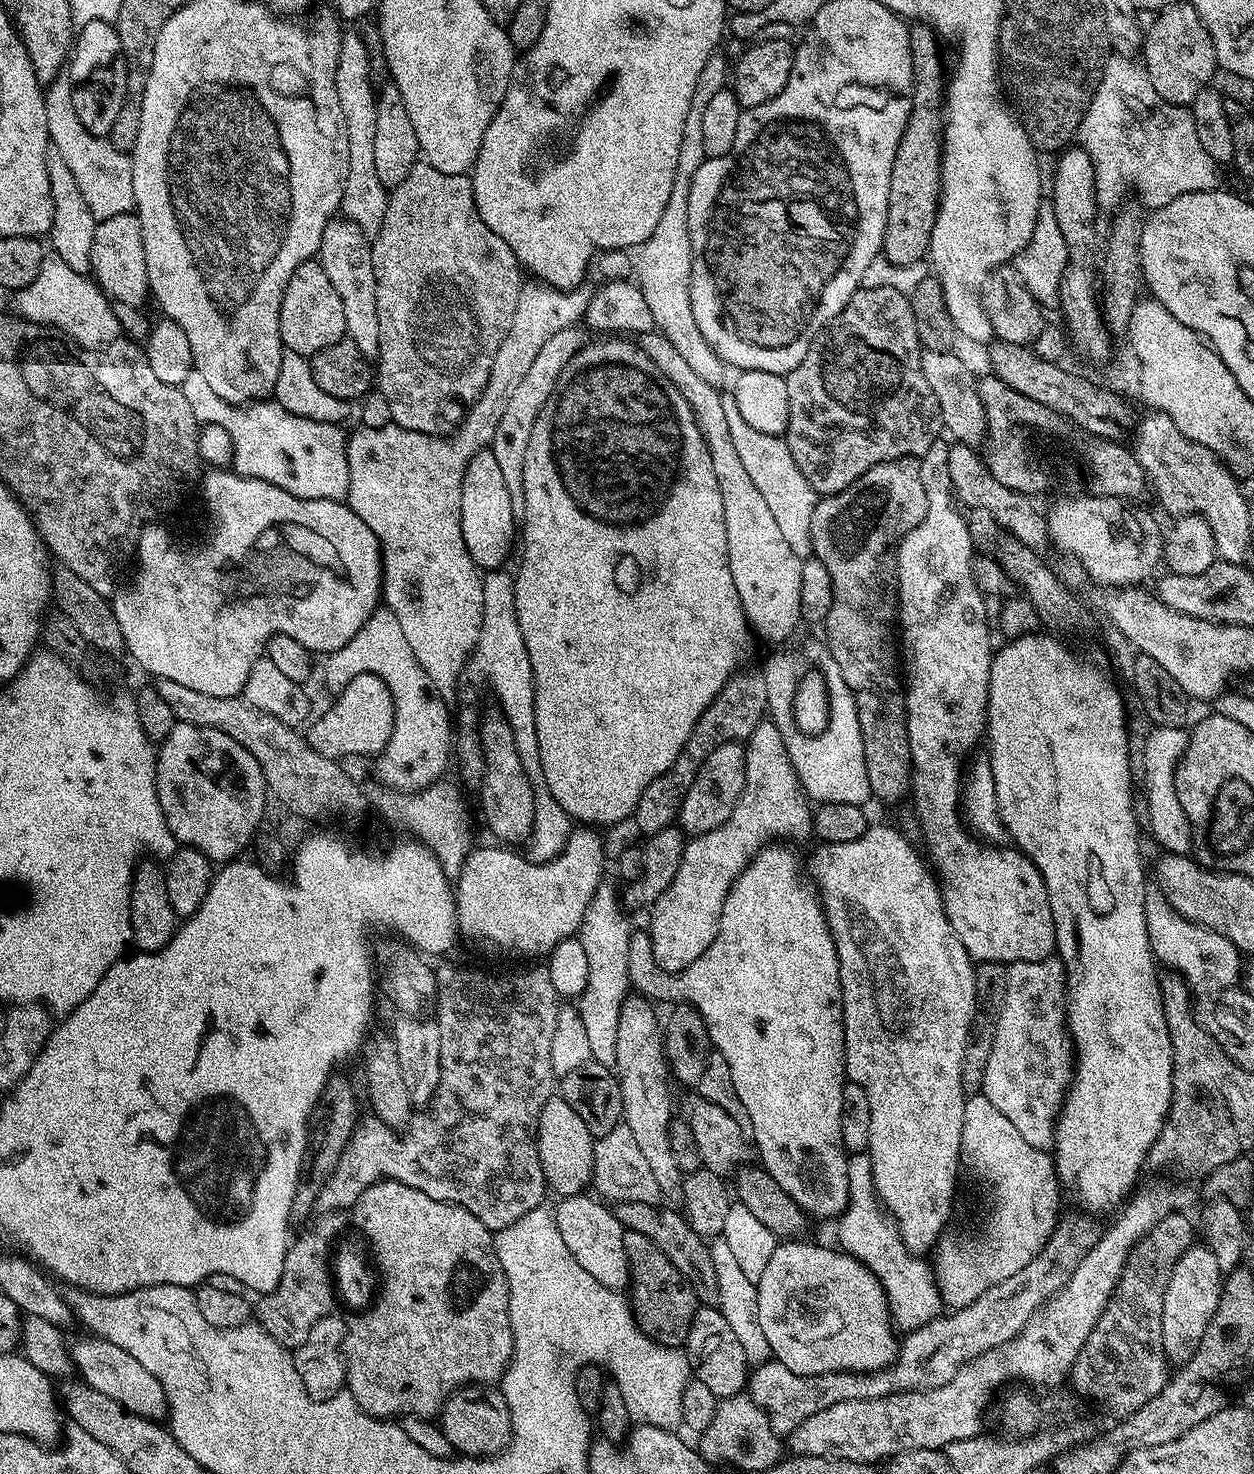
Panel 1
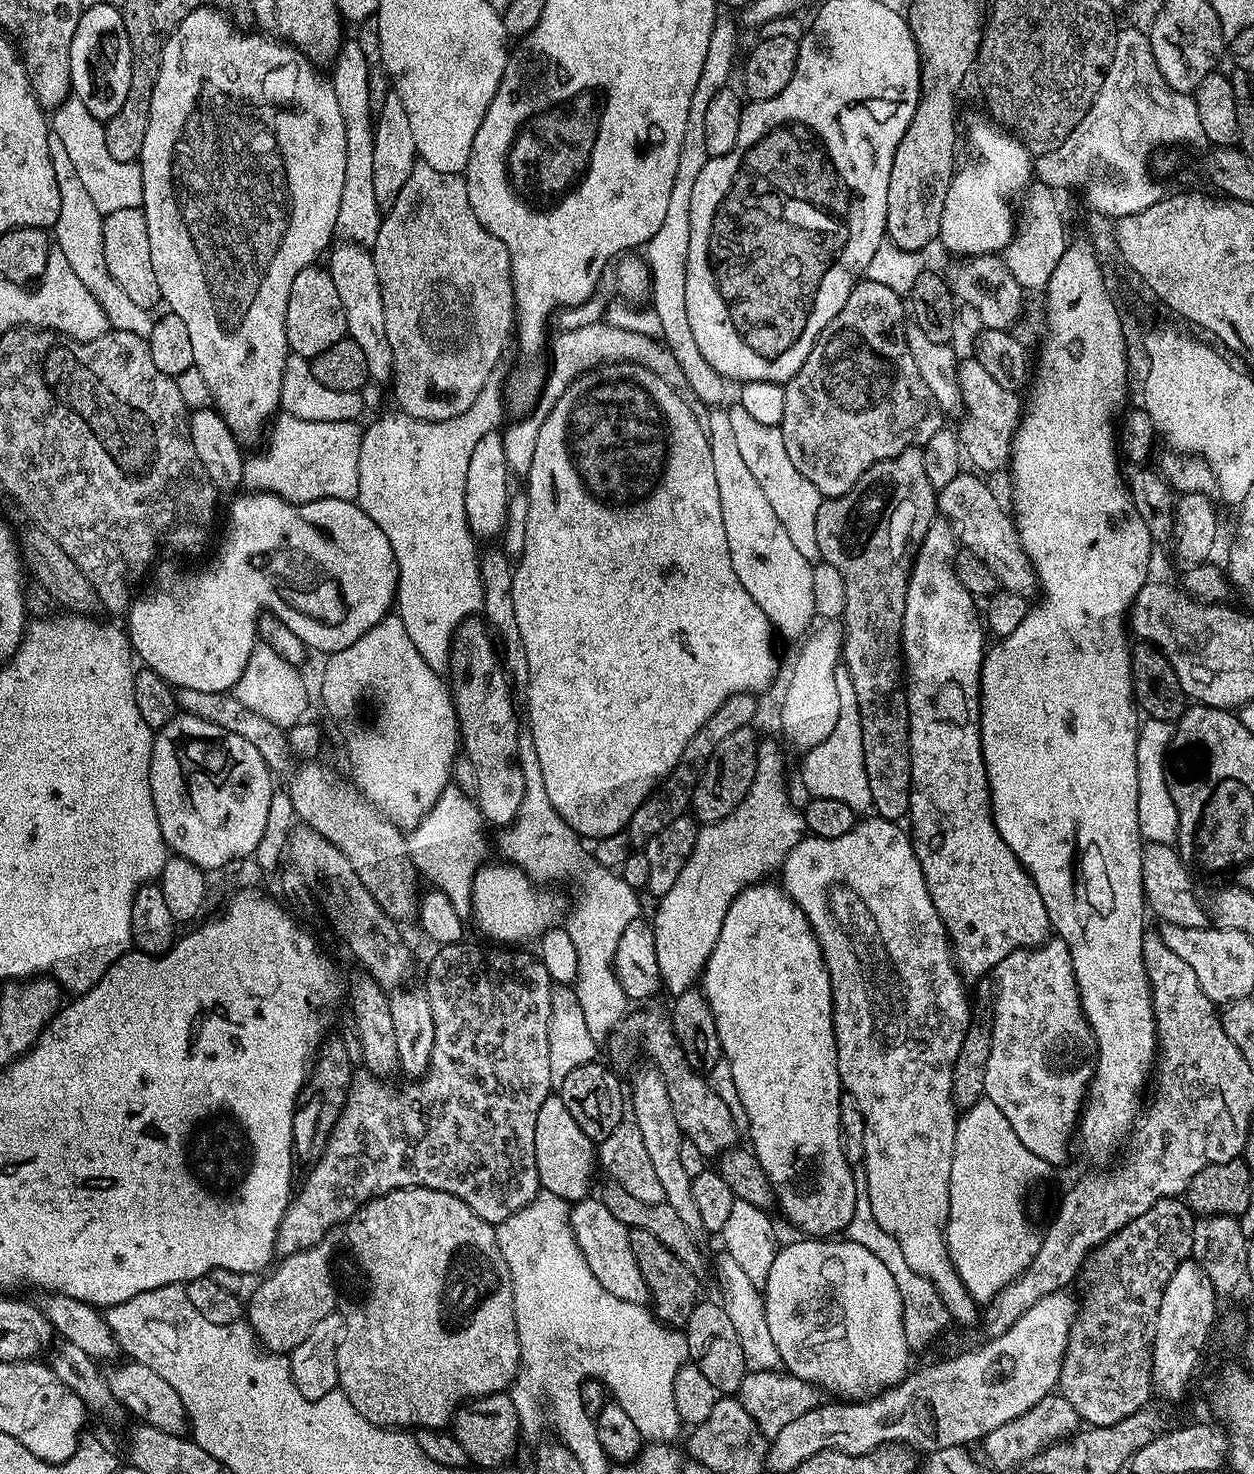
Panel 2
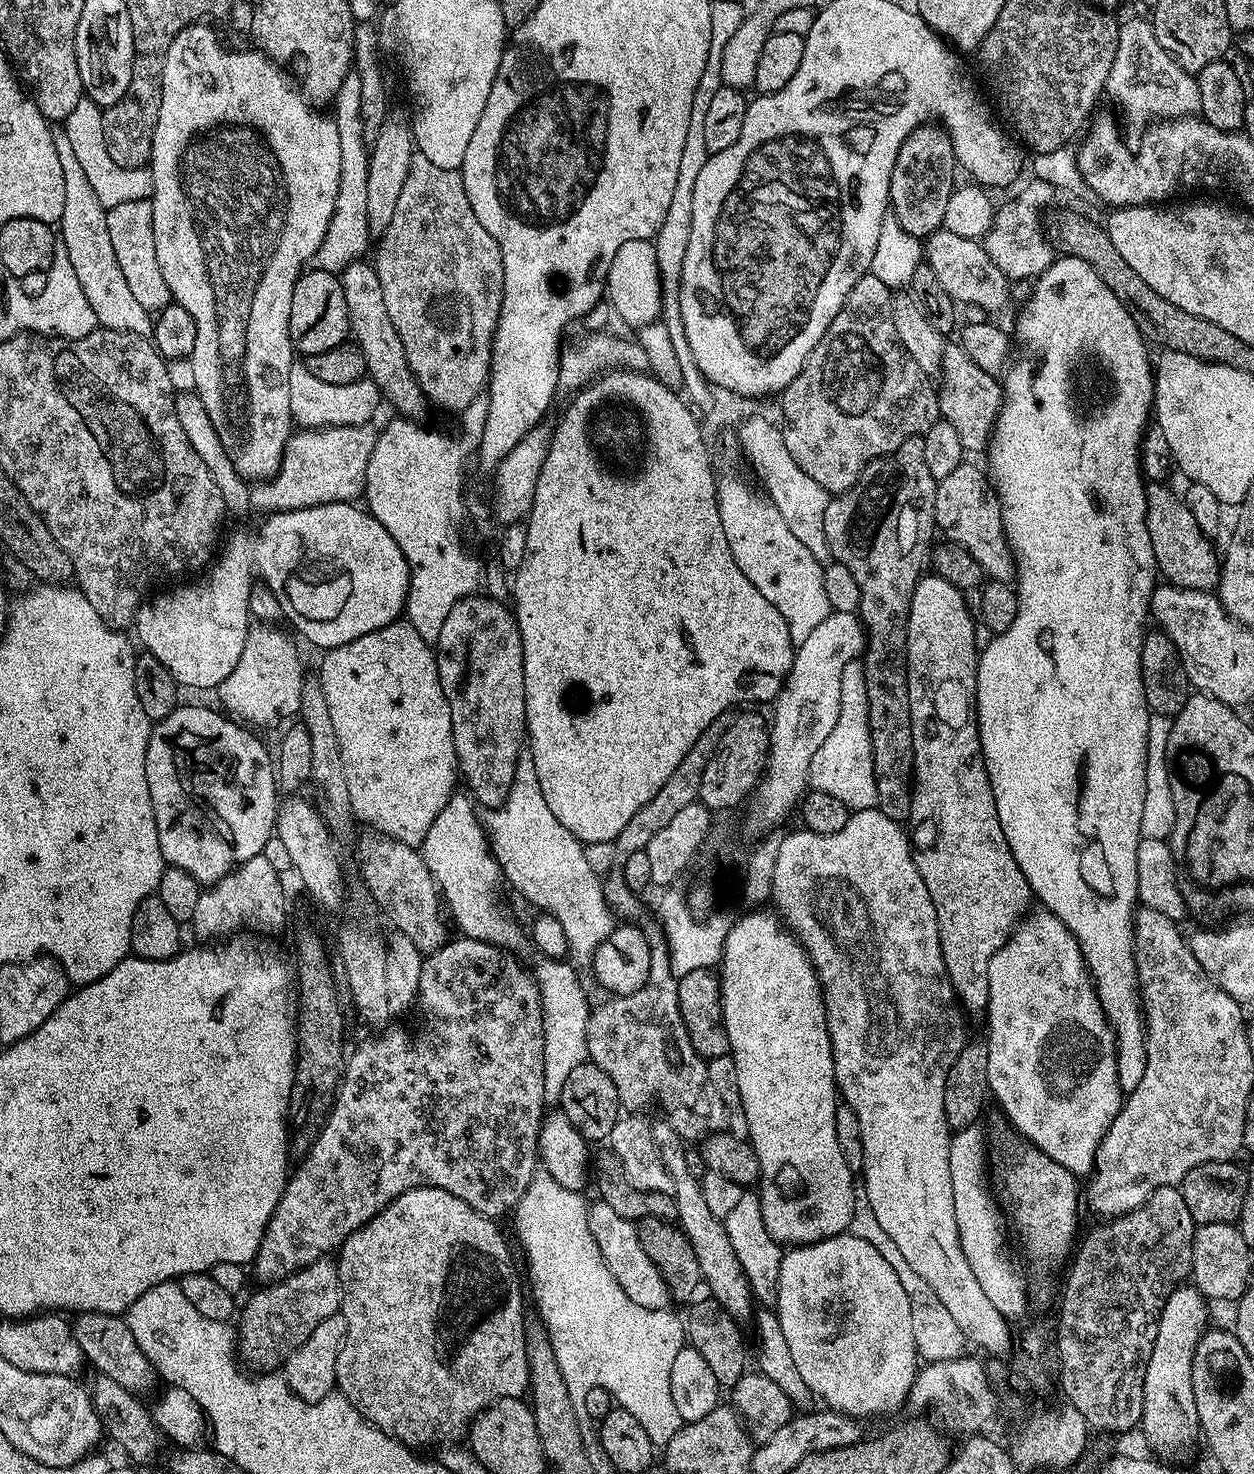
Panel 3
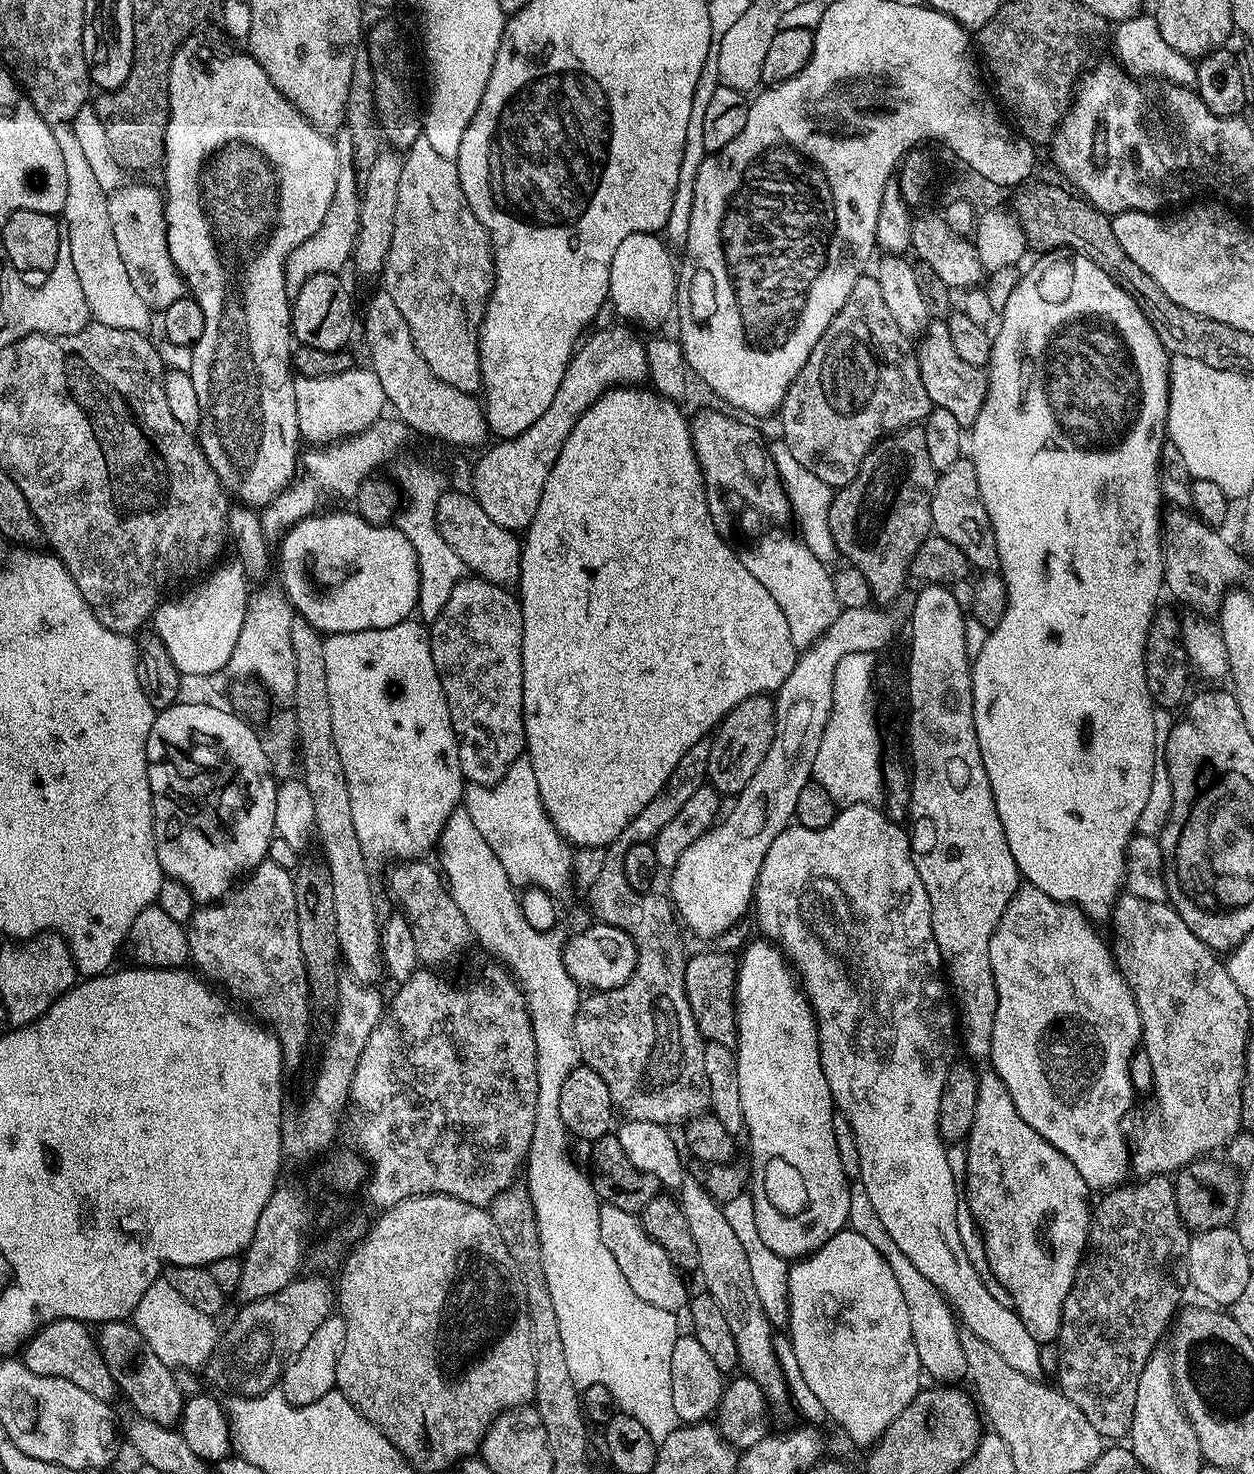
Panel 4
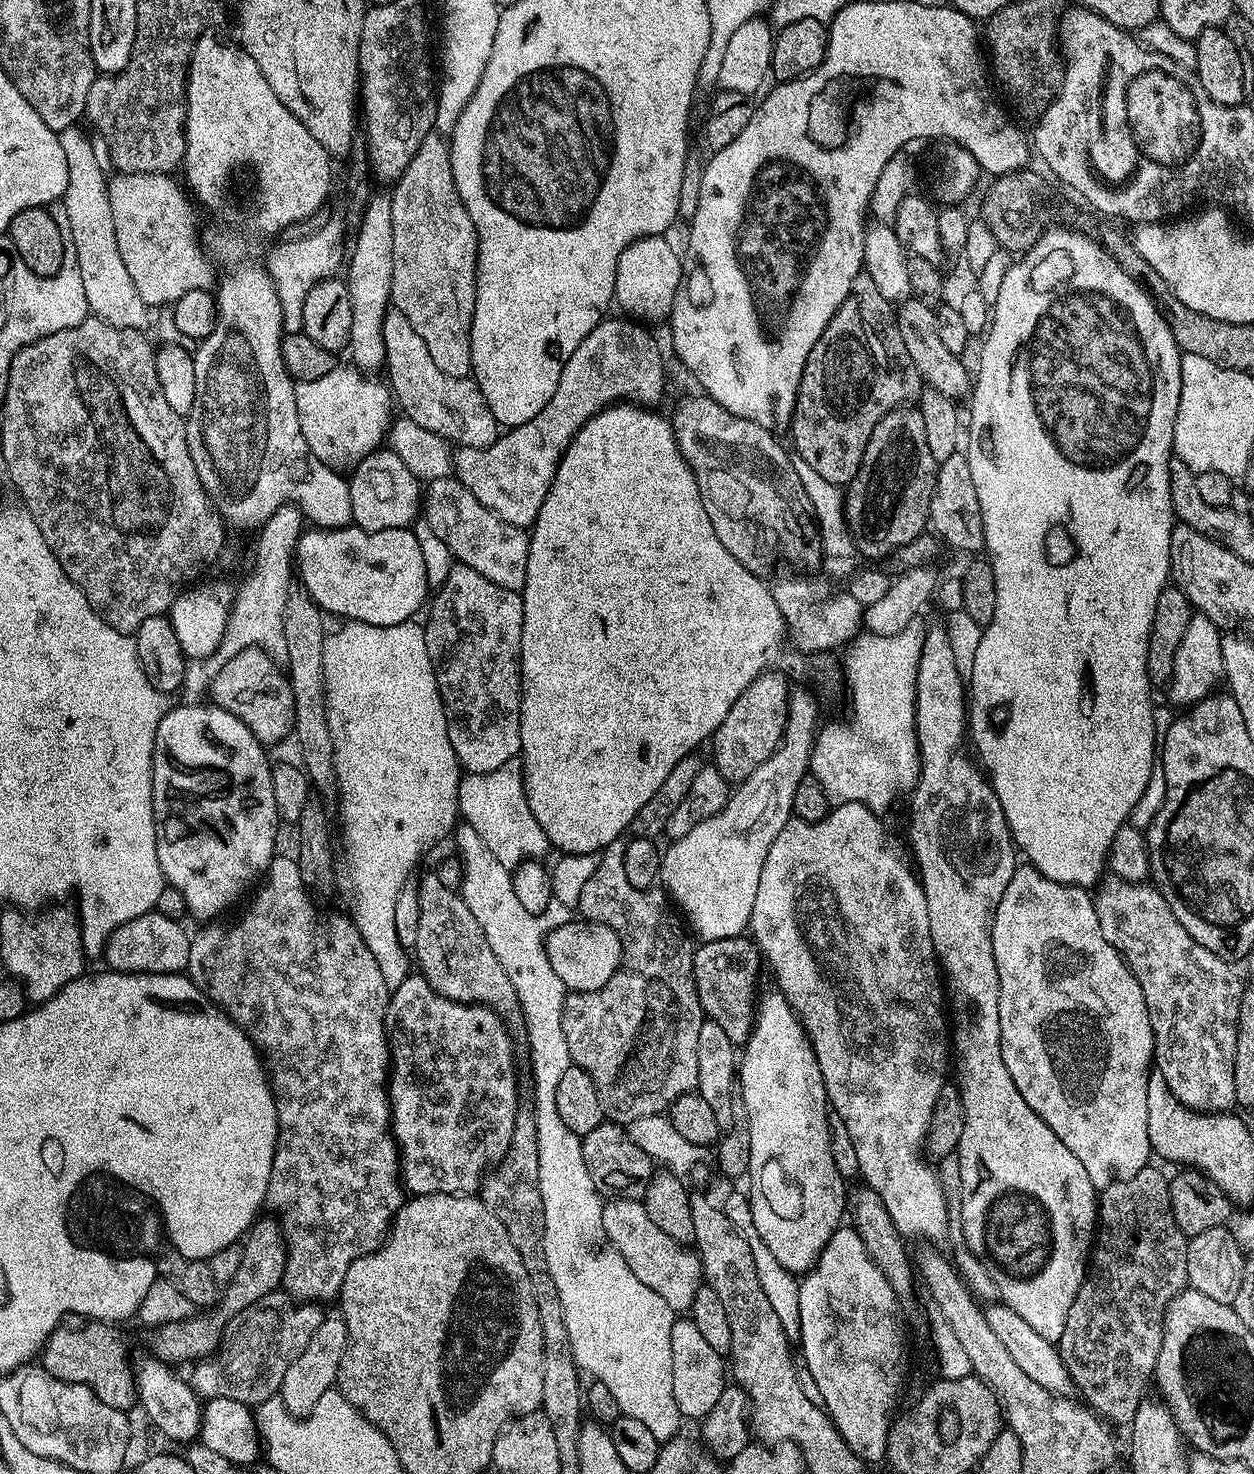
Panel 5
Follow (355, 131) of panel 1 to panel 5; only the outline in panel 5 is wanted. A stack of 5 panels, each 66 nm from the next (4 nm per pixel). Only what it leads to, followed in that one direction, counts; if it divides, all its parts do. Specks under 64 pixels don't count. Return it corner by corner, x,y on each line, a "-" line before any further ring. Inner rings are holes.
339,215
332,216
317,232
309,236
300,236
297,240
288,240
285,244
276,242
271,245
266,256
266,267
282,304
282,318
285,333
298,332
302,329
302,310
306,306
306,294
318,286
318,282
331,280
341,271
346,260
346,225

